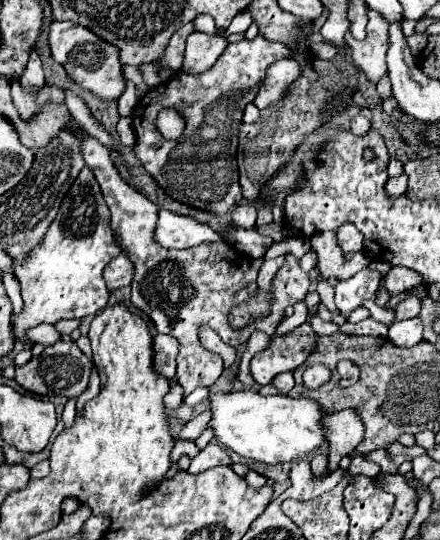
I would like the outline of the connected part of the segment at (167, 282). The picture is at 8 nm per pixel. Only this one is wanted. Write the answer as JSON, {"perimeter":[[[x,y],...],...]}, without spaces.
{"perimeter":[[[84,135],[82,145],[84,161],[94,171],[96,181],[104,193],[106,205],[112,211],[112,231],[116,237],[116,243],[124,249],[126,257],[134,265],[134,279],[132,279],[132,305],[146,313],[158,333],[166,333],[178,339],[178,371],[176,379],[184,387],[184,397],[190,395],[196,387],[210,387],[214,381],[222,375],[222,361],[218,355],[208,353],[204,347],[200,347],[198,341],[198,329],[200,325],[208,325],[214,329],[220,339],[226,345],[244,345],[252,331],[264,331],[268,335],[274,335],[274,329],[284,317],[284,309],[288,305],[294,305],[298,301],[304,301],[310,287],[310,275],[300,269],[300,261],[288,253],[284,267],[280,269],[276,283],[274,283],[274,303],[272,313],[260,321],[260,325],[248,325],[248,329],[240,329],[240,333],[232,333],[224,321],[228,319],[228,311],[234,305],[240,305],[240,301],[246,301],[256,293],[256,277],[260,271],[260,261],[264,259],[250,259],[244,253],[232,249],[226,241],[216,243],[202,243],[192,249],[180,249],[170,251],[160,245],[156,245],[152,237],[152,229],[156,225],[156,213],[158,207],[146,199],[146,195],[130,189],[130,185],[120,177],[118,169],[114,167],[108,149],[94,137]]]}

